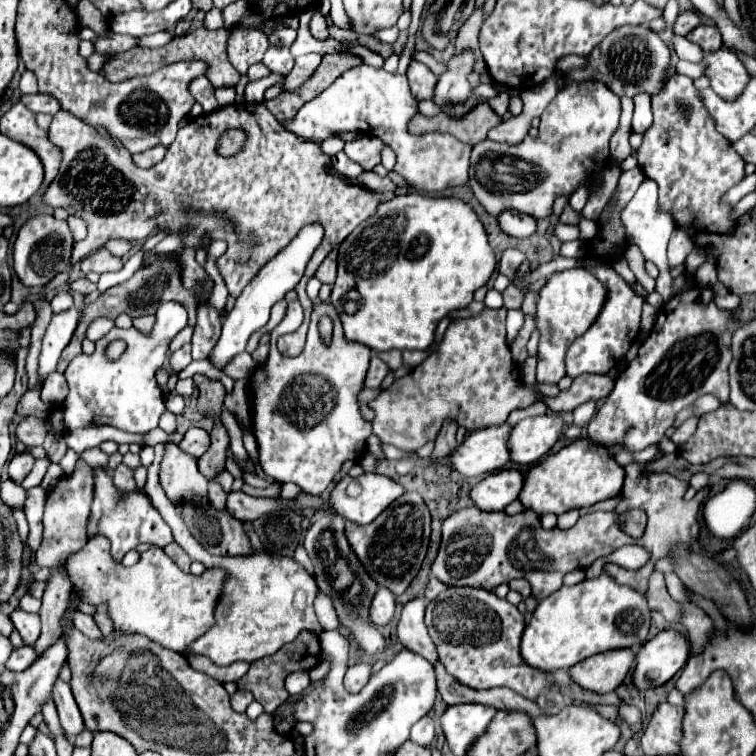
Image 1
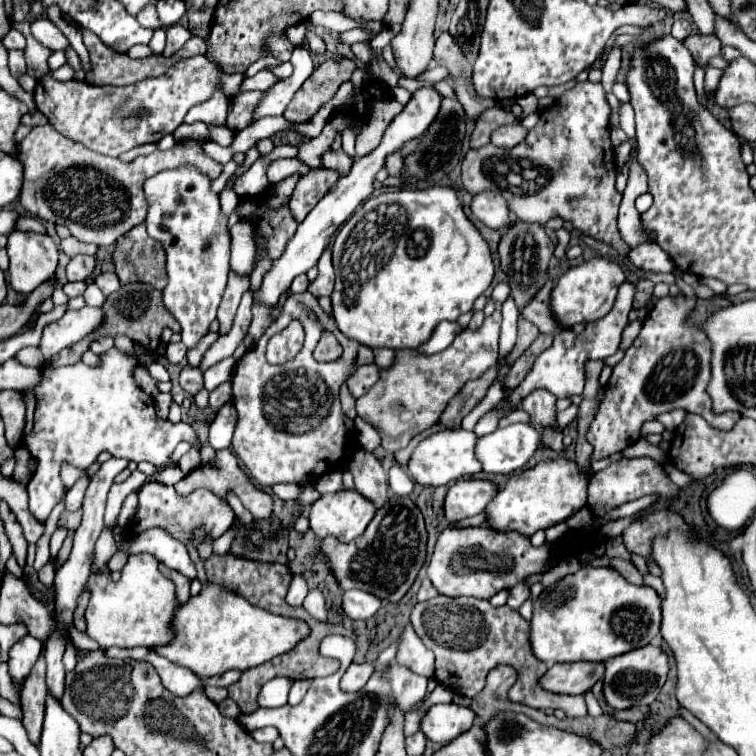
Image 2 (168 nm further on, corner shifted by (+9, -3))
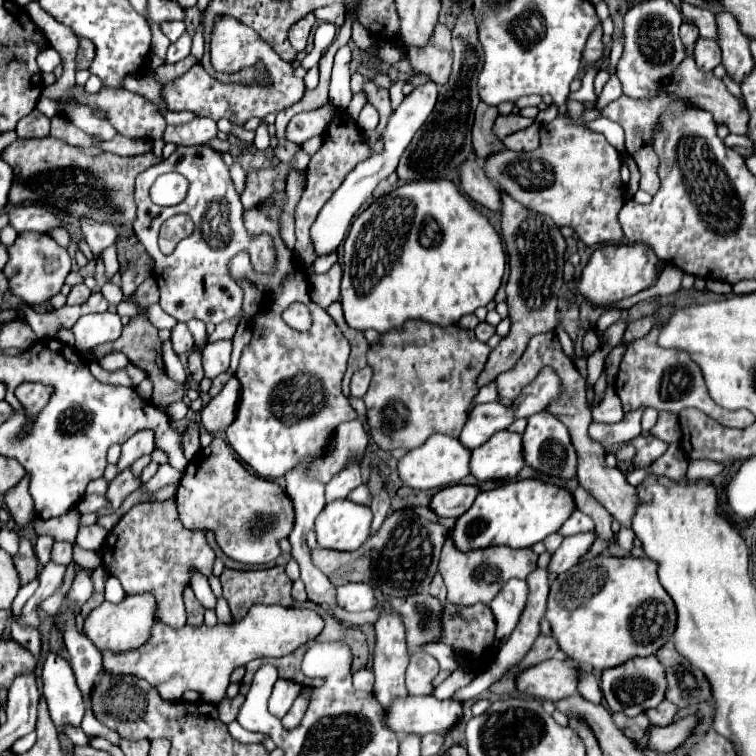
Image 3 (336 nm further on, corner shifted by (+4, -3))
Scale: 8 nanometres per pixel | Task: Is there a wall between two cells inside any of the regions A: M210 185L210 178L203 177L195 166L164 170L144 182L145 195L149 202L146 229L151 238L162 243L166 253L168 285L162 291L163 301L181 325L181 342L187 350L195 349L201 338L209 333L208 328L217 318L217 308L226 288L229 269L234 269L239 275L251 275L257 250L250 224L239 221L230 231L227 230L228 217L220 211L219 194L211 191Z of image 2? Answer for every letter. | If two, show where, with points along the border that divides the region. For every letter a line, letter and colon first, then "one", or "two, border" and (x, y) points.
A: two, border (229, 231), (230, 250), (230, 268)

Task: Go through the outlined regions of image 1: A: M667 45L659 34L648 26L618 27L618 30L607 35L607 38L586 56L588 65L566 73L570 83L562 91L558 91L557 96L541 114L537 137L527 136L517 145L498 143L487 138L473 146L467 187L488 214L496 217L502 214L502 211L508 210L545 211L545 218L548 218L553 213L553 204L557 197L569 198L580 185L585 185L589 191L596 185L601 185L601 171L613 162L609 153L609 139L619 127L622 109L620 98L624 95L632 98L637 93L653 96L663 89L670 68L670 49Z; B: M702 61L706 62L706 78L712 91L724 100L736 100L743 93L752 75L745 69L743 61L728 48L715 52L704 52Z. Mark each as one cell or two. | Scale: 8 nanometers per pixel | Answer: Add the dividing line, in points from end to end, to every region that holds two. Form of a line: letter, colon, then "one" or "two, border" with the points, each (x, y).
A: two, border (570, 82), (588, 79), (601, 81), (619, 98)
B: one

